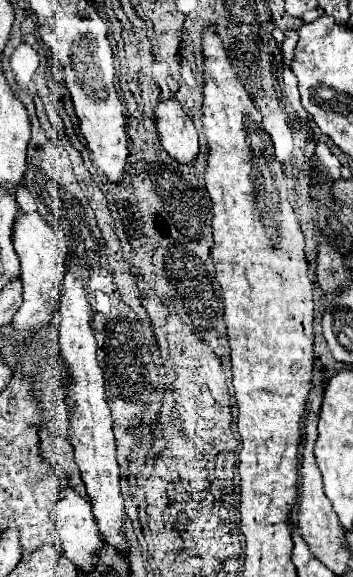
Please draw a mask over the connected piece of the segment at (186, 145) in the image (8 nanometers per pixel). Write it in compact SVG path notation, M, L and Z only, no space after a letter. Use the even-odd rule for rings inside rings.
M175 98L161 100L155 110L155 126L163 148L181 164L191 164L199 156L199 140L191 118Z

